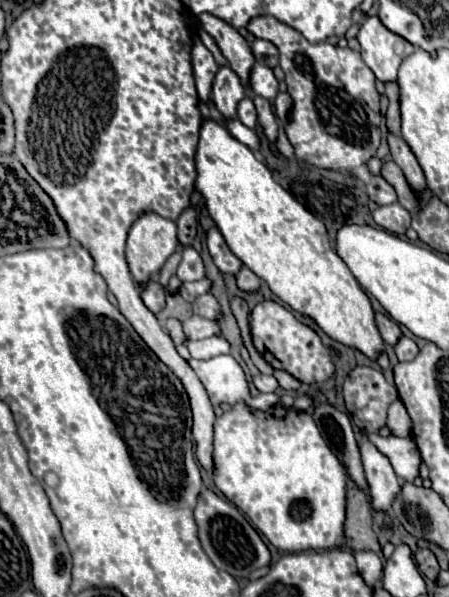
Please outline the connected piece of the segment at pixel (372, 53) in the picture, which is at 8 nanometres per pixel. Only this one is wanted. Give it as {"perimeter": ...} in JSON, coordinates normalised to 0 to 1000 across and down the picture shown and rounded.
{"perimeter":[[[822,27],[808,37],[795,67],[804,74],[804,94],[813,107],[853,141],[880,137],[898,97],[924,87],[920,74],[906,74],[906,67],[893,60],[862,54],[840,27]]]}

